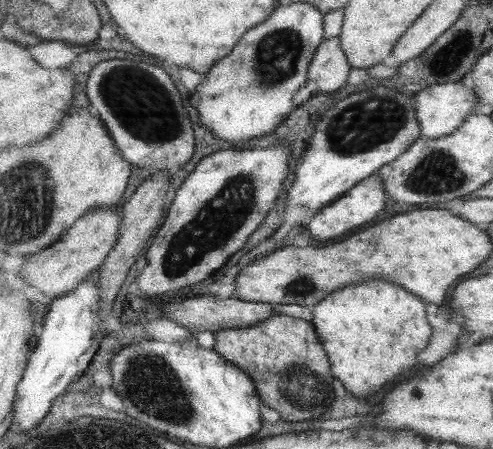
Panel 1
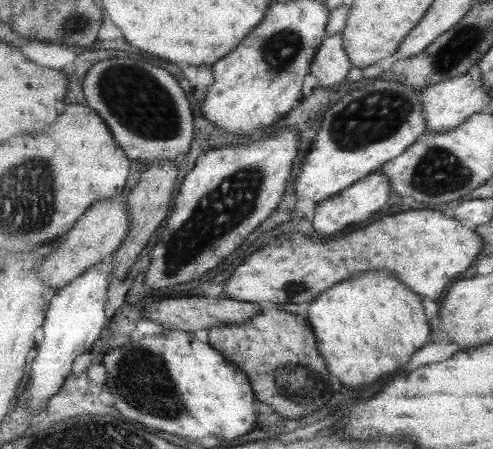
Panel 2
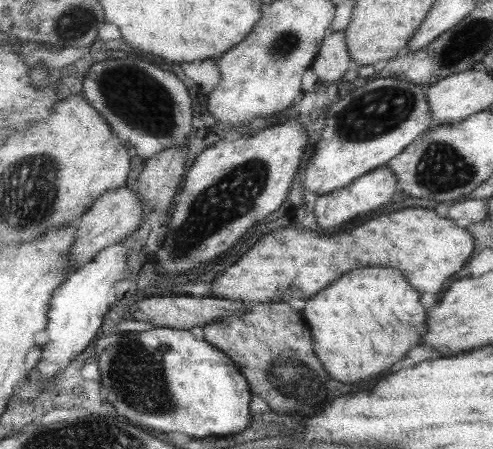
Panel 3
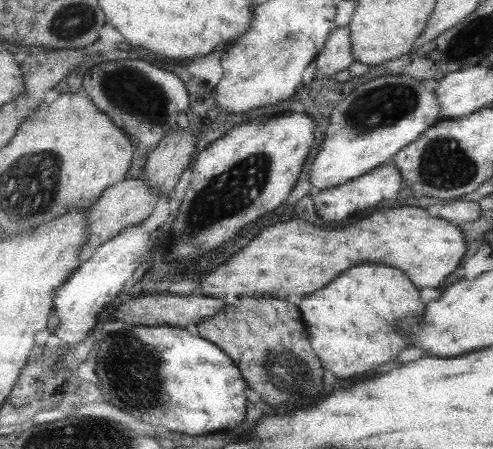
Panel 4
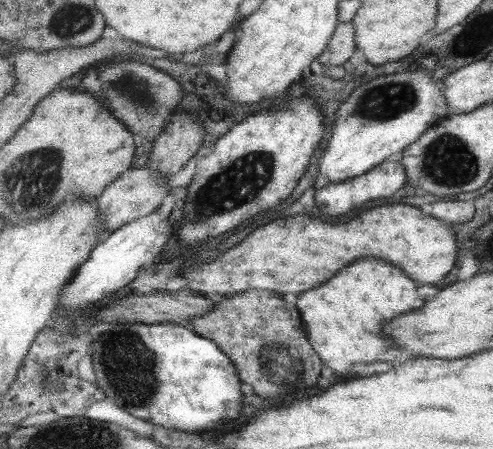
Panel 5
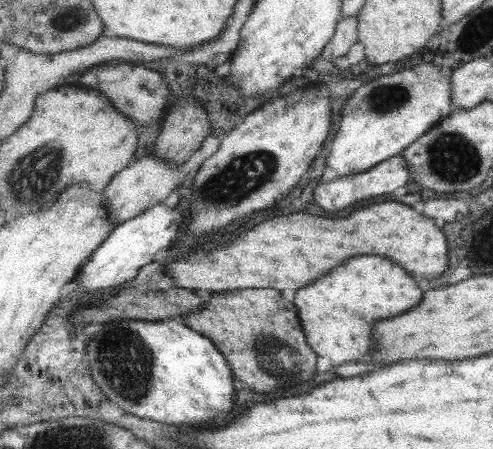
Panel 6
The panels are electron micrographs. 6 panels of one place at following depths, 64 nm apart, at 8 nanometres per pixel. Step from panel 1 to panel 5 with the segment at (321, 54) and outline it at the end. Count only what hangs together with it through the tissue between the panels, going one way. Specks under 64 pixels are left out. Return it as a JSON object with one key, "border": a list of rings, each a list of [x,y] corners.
{"border":[[[347,22],[347,24],[341,24],[331,40],[331,44],[327,46],[327,52],[319,58],[321,66],[343,66],[353,50],[357,50],[357,42],[355,42],[355,36],[357,36],[357,30],[355,30],[355,24],[353,22]]]}

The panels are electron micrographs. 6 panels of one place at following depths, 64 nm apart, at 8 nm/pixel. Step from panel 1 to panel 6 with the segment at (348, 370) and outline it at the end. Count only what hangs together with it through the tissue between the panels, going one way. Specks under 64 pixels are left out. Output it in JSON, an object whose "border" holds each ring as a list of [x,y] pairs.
{"border":[[[355,256],[345,260],[341,266],[333,268],[329,274],[319,278],[317,282],[301,288],[295,292],[295,306],[299,308],[299,318],[303,322],[303,328],[307,332],[311,348],[319,352],[319,356],[331,356],[335,366],[341,366],[345,362],[355,362],[365,358],[373,348],[371,344],[371,330],[379,320],[399,316],[403,312],[409,312],[423,300],[423,290],[413,280],[413,276],[397,266],[393,260],[387,260],[383,256]]]}

